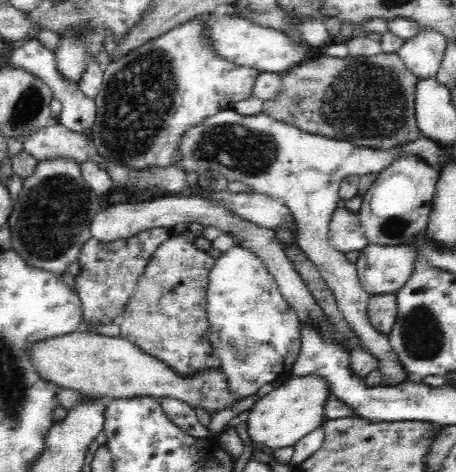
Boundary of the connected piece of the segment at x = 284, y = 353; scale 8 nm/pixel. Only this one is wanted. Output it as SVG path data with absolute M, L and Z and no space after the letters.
M234 246L222 254L215 254L206 290L209 341L221 362L227 378L227 388L237 398L256 394L264 384L274 383L286 370L294 366L301 350L300 319L296 311L281 296L275 279L264 263L251 251Z

